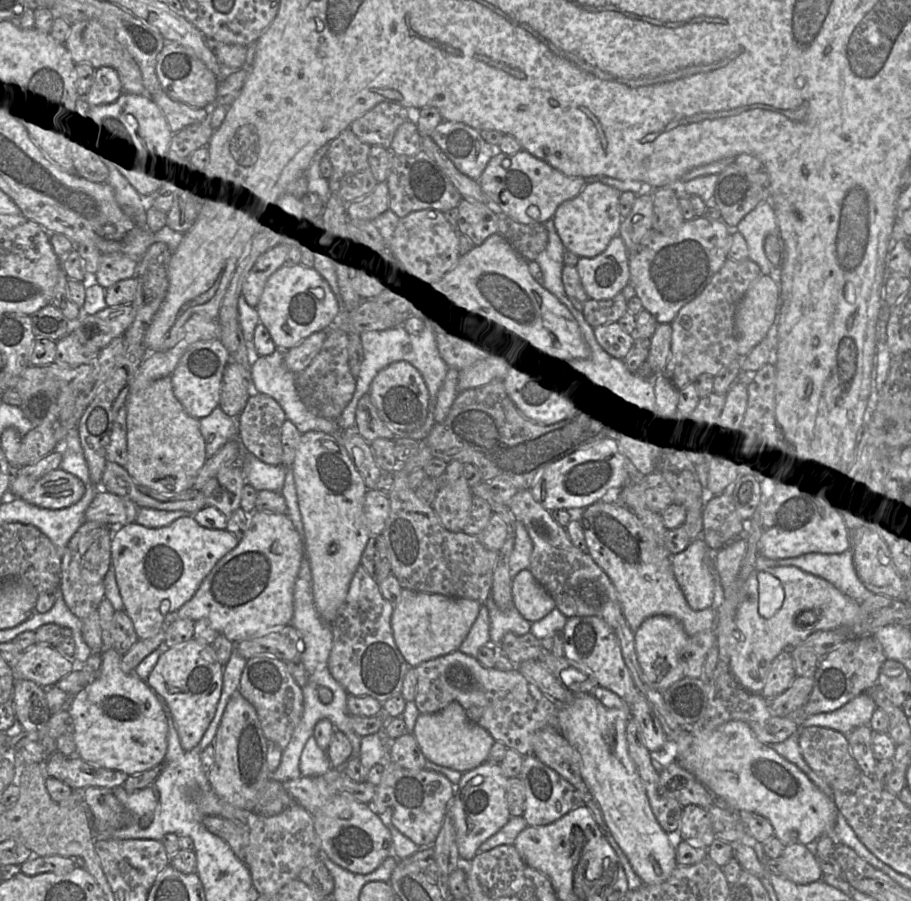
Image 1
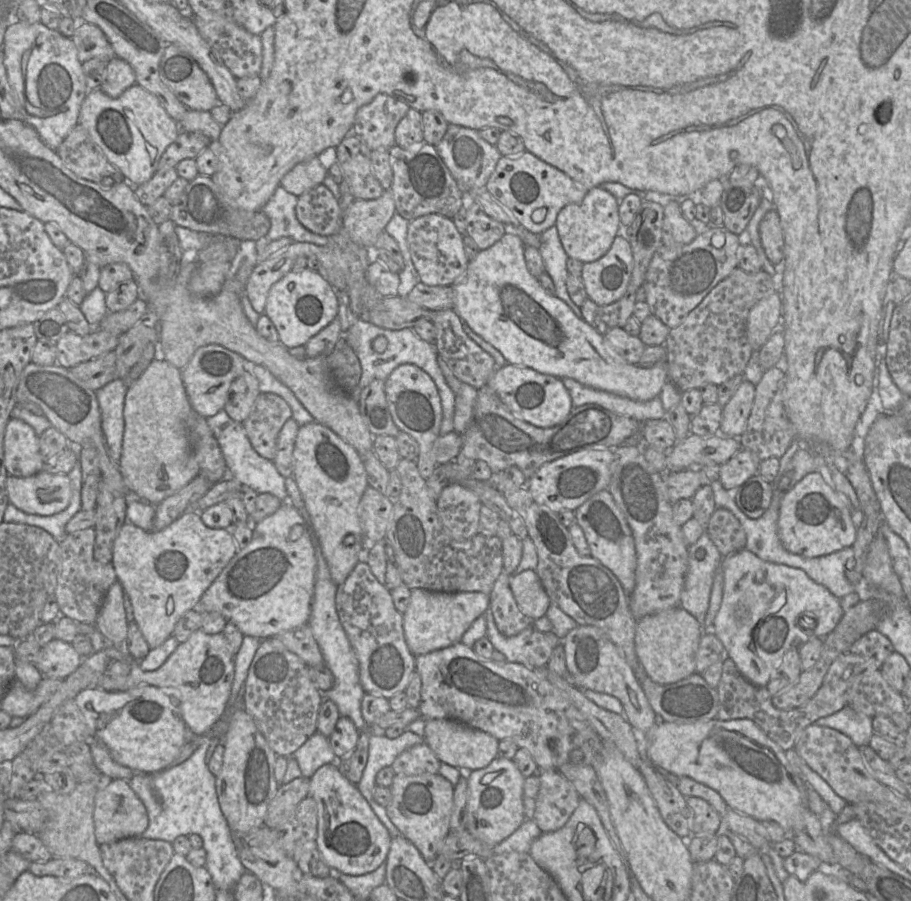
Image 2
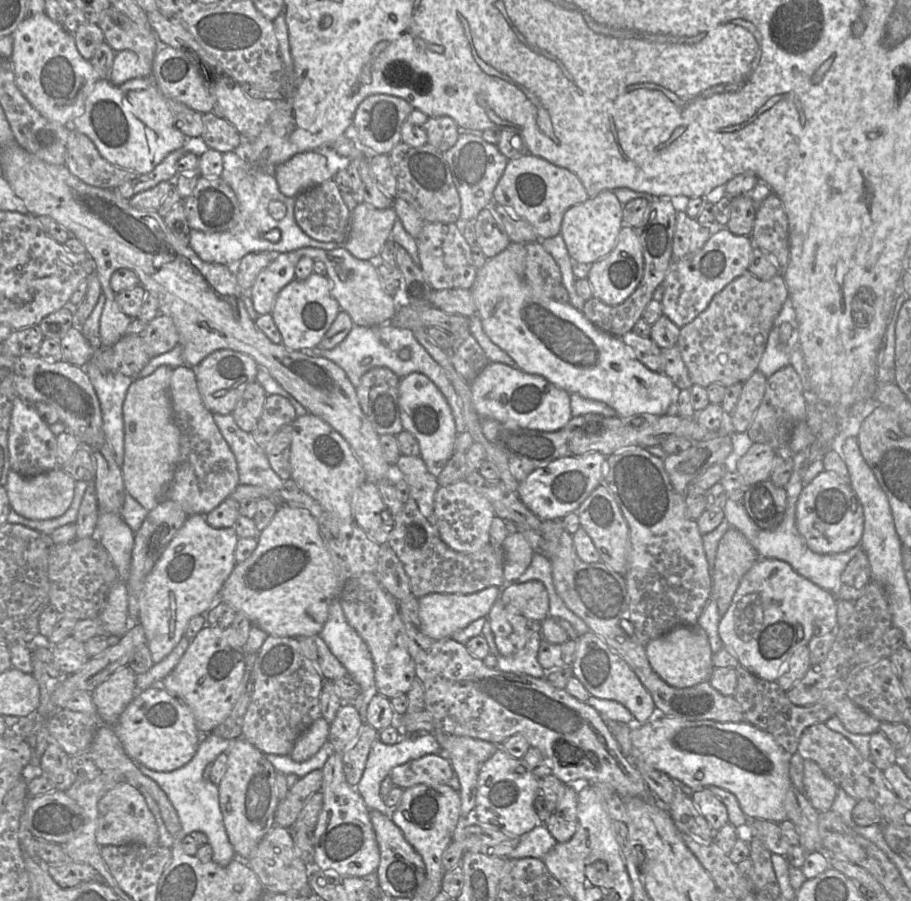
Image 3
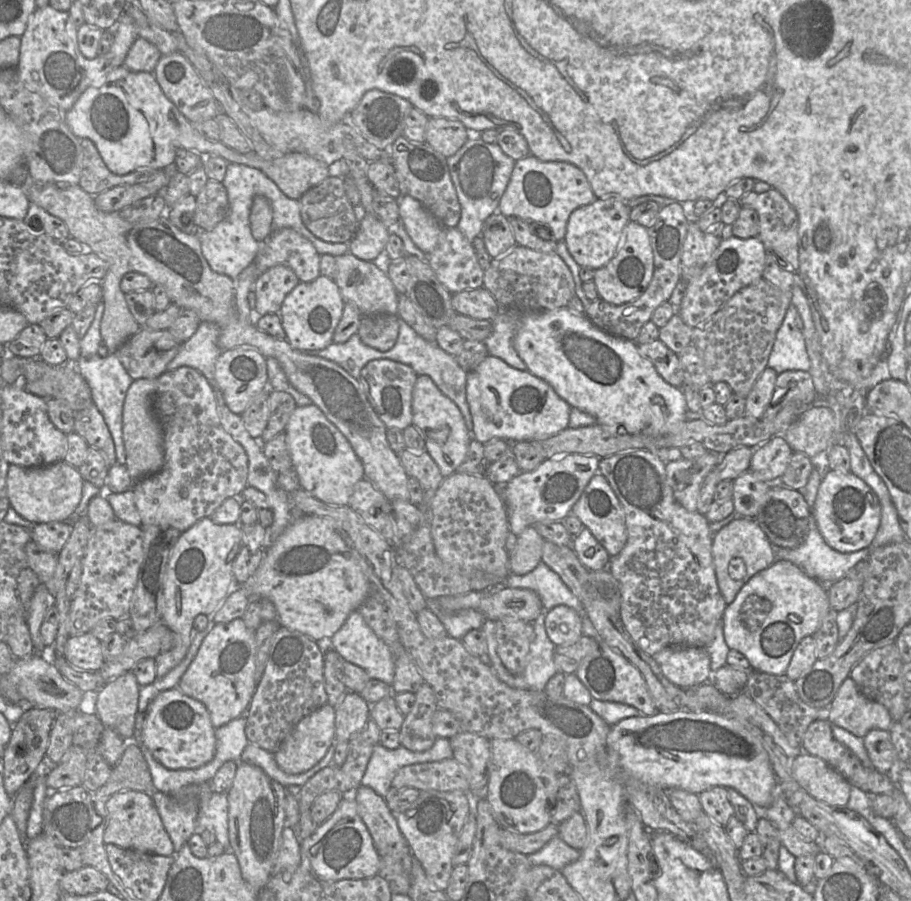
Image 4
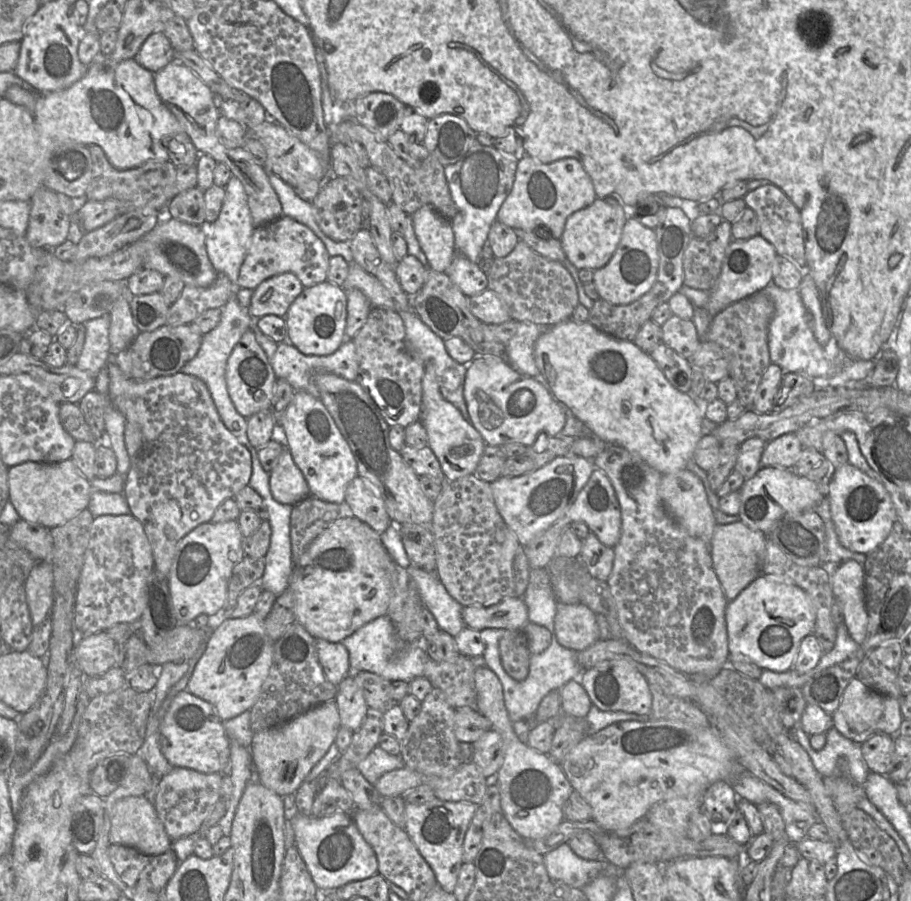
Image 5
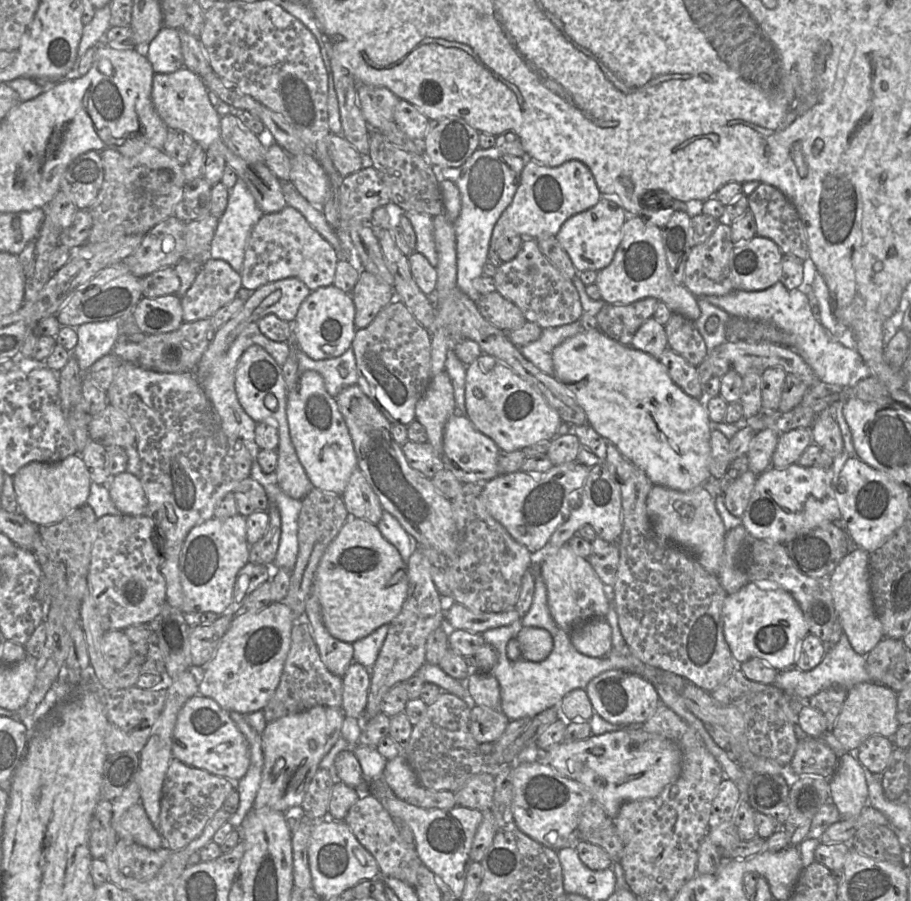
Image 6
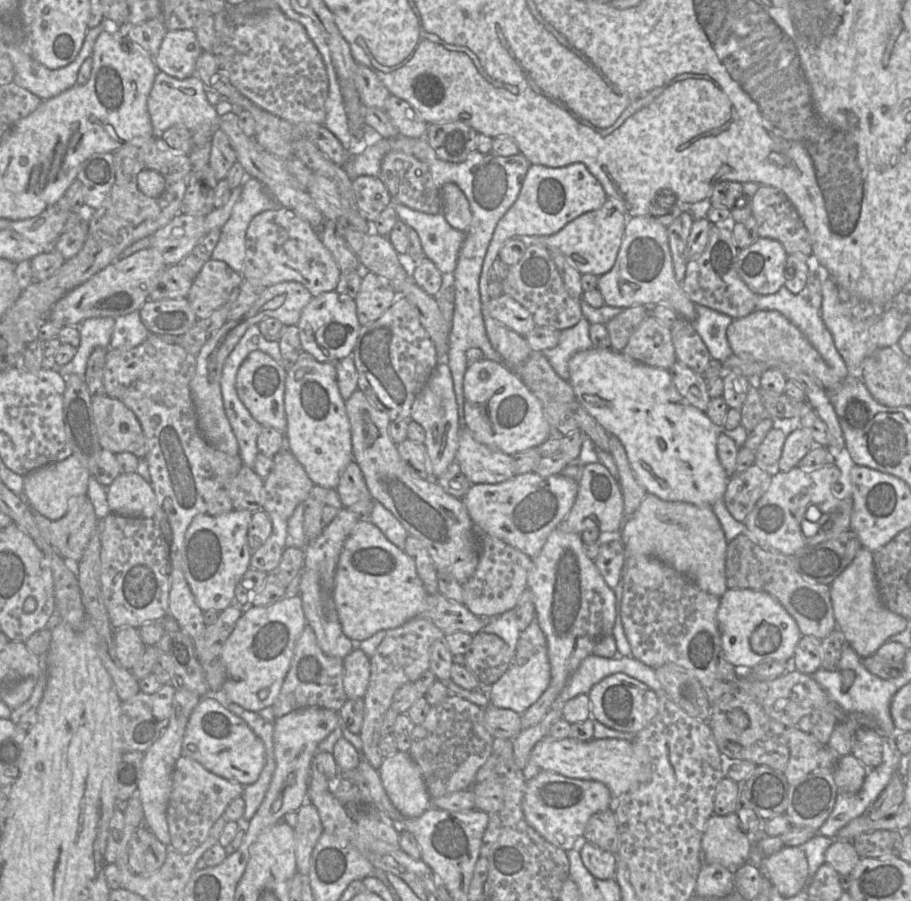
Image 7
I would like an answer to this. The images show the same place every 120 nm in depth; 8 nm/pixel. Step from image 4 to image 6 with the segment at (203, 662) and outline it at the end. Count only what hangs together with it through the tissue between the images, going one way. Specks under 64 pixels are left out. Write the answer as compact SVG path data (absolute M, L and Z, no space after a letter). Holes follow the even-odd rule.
M272 602L259 611L235 615L212 660L202 667L191 667L198 695L214 700L224 711L242 715L263 710L279 685L291 647L294 625L292 610L282 602ZM202 680L202 681L201 681Z

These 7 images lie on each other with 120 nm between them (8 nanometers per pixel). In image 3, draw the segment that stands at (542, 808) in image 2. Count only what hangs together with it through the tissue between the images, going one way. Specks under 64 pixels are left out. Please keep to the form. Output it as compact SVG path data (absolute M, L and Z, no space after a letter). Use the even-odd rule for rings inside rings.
M567 785L551 816L542 822L557 842L569 841L578 828L578 793Z

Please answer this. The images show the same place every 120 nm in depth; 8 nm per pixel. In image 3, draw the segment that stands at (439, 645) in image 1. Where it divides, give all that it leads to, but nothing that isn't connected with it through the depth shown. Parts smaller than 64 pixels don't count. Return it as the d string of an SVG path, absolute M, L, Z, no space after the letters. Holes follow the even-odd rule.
M490 586L470 594L430 593L419 600L420 631L426 636L442 640L452 635L473 621L487 617L495 602L499 599L502 588Z

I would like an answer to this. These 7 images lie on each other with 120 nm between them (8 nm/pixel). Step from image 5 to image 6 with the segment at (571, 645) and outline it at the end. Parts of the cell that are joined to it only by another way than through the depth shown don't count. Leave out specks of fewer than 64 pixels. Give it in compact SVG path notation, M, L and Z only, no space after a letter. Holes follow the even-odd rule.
M602 618L583 622L569 636L577 651L590 657L608 656L613 650L611 627Z

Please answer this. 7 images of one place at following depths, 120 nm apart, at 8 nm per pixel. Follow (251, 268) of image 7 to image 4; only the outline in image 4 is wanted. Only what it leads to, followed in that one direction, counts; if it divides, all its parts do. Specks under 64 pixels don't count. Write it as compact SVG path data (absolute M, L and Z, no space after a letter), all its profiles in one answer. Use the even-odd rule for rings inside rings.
M282 228L272 232L261 243L253 263L258 270L258 275L273 266L282 265L293 270L300 282L311 282L320 276L320 257L321 255L307 238L292 228Z

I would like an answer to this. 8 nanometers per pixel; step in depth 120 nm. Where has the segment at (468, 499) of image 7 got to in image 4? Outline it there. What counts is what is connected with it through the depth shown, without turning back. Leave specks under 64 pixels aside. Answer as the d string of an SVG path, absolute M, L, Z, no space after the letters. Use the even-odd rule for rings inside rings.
M563 454L545 459L535 470L520 472L504 489L509 529L520 535L527 527L543 521L563 521L578 501L591 478L599 472L600 458L596 455Z

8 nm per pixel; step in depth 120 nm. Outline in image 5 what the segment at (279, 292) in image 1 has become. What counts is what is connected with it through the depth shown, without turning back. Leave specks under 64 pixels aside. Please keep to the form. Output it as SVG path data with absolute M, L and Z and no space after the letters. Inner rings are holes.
M328 280L305 287L288 308L284 319L287 342L305 355L330 355L346 340L347 292Z

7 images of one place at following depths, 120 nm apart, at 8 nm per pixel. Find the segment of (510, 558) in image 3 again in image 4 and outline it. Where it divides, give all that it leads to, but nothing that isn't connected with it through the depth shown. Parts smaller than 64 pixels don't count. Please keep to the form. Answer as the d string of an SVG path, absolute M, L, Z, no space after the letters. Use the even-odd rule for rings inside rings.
M533 526L527 527L517 536L515 549L509 555L511 574L526 575L542 561L543 537Z

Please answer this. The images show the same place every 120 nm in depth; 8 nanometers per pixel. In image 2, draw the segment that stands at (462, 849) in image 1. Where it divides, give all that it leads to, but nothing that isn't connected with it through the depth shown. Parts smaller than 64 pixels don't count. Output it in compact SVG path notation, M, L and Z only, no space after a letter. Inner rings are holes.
M496 757L487 767L472 771L468 778L466 829L488 846L512 835L526 820L523 806L525 777L513 760Z

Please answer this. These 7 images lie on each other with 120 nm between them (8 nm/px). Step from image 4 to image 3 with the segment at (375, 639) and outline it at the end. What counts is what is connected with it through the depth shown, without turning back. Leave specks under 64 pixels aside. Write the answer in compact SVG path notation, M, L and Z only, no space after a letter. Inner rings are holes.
M335 597L329 607L328 619L319 636L325 641L334 656L347 669L348 674L360 685L360 695L352 701L343 701L341 705L350 703L359 712L362 721L367 723L367 709L371 699L379 694L375 682L374 662L366 642L347 622L339 598Z

